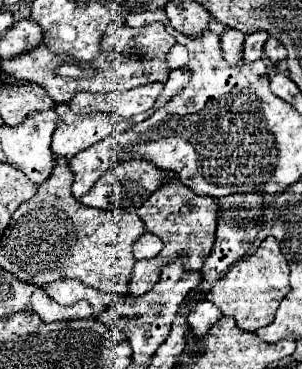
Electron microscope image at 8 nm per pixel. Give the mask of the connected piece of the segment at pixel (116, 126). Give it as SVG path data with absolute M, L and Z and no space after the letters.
M58 104L58 116L64 120L64 126L52 136L52 152L64 158L72 158L80 148L88 148L108 134L124 132L130 126L128 120L116 114L72 114L66 104Z

